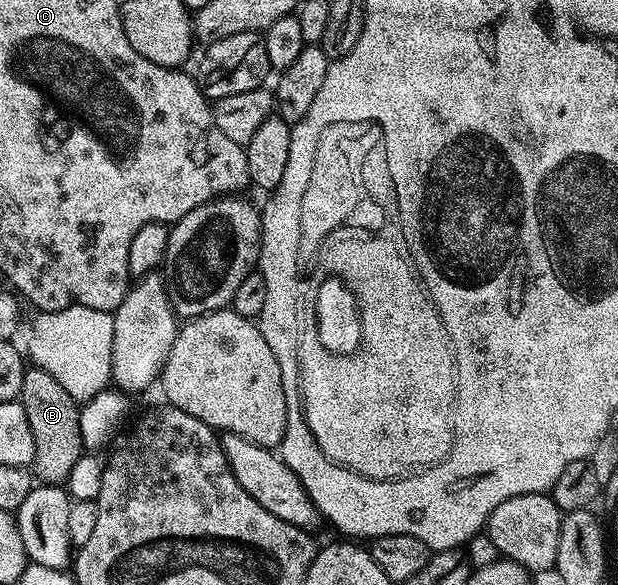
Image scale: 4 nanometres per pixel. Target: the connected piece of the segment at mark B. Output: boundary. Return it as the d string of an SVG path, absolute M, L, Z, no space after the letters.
M35 367L23 372L18 401L25 410L36 443L32 464L35 478L47 486L63 484L84 453L79 425L80 405L70 393L61 388L61 384L50 373Z

